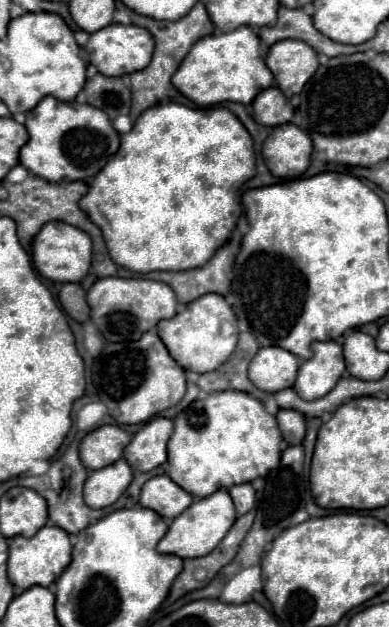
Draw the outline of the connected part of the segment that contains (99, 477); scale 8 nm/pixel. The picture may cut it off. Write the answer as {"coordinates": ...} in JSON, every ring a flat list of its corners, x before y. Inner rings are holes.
{"coordinates":[[125,459,115,461,111,467,93,471,85,481,85,489,83,489,85,503,91,509,105,509,113,505,127,489,131,479,133,479,133,473]]}

